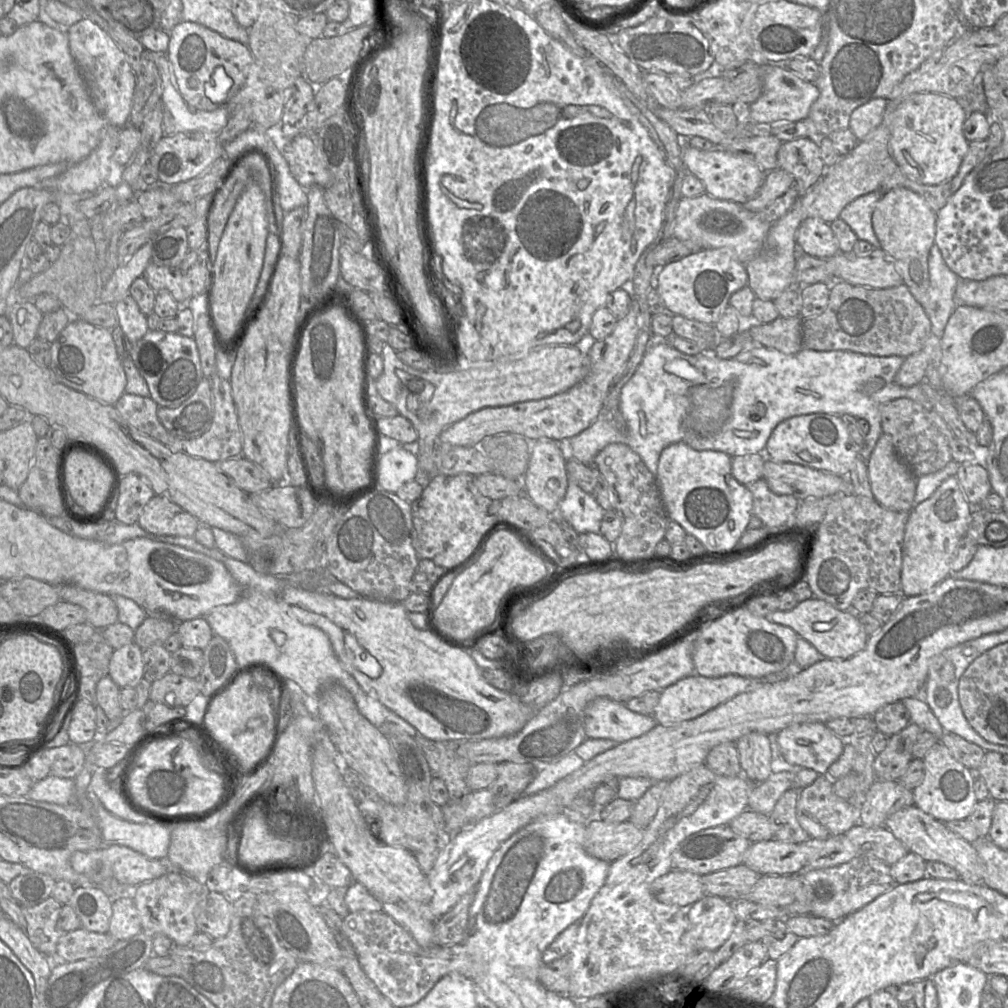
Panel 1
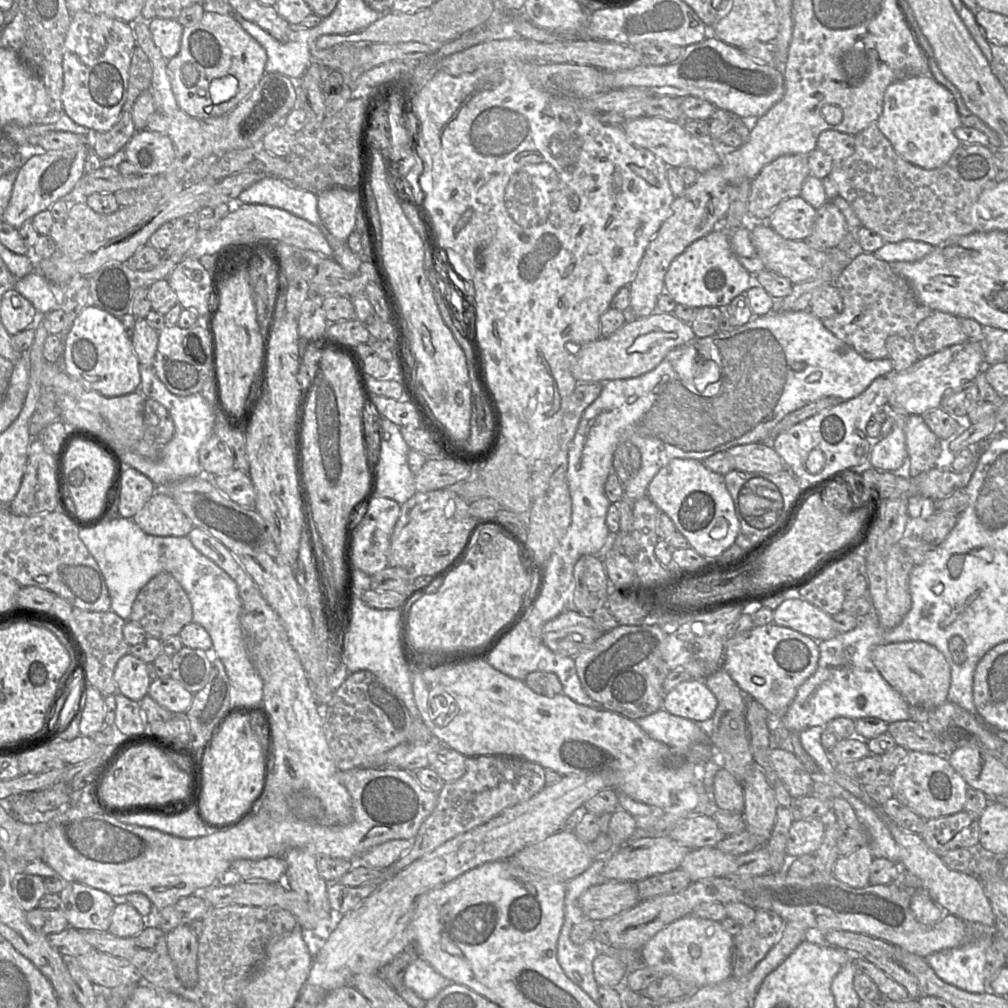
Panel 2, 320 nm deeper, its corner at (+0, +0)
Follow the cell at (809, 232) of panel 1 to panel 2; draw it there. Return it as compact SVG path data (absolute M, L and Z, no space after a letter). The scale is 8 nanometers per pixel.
M802 197L782 201L770 214L768 225L780 236L805 241L812 234L817 210Z

